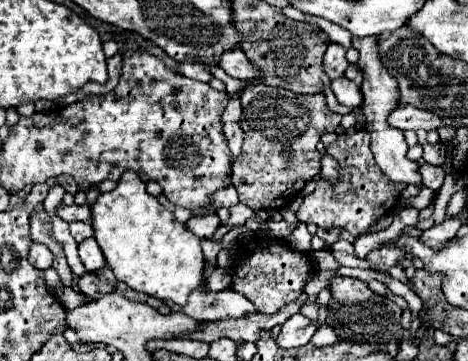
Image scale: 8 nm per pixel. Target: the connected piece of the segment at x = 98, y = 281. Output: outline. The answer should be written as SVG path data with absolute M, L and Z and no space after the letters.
M103 266L103 268L99 268L97 272L87 272L87 274L83 274L83 276L77 280L77 288L79 288L83 294L87 294L89 298L93 298L93 300L97 300L97 298L101 298L101 296L105 296L105 294L111 294L111 292L119 292L119 294L123 294L123 296L129 298L129 300L143 302L143 304L153 306L153 308L155 308L157 312L161 312L161 314L169 314L169 312L171 312L165 302L161 302L161 300L157 300L157 298L153 298L153 296L145 296L145 294L141 294L141 292L129 290L129 286L117 282L117 278L113 276L113 272L111 272L109 266Z

